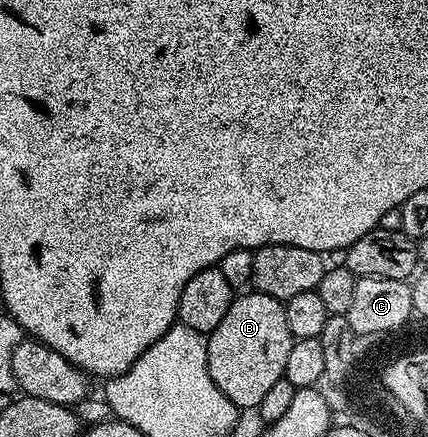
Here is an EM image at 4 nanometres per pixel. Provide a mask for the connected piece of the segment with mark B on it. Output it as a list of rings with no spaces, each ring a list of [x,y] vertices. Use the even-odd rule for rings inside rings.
[[[254,290],[244,291],[232,299],[229,310],[225,310],[225,318],[217,322],[217,326],[207,336],[207,361],[209,362],[209,374],[213,382],[233,402],[240,410],[258,409],[261,398],[265,398],[265,393],[283,379],[285,361],[289,359],[289,350],[293,343],[293,337],[289,330],[289,322],[285,322],[285,310],[283,304],[274,300],[269,294]]]

